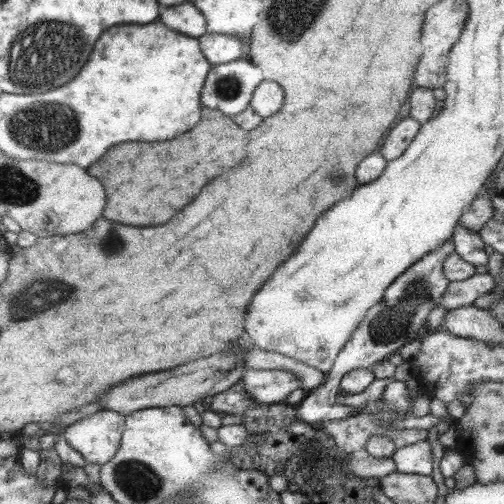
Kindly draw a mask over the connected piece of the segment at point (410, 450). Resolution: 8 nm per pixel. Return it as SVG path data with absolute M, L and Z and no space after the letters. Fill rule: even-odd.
M428 439L407 447L397 448L391 457L396 463L396 470L408 474L421 474L430 478L433 457Z

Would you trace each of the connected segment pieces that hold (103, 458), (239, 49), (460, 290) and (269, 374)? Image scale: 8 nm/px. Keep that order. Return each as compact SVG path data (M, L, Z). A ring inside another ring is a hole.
M100 410L88 415L62 430L68 444L80 452L86 463L106 464L115 458L126 430L127 415L111 410Z
M208 31L206 35L197 39L212 66L228 64L234 60L245 58L244 42L238 40L236 36Z
M474 273L466 280L450 280L448 289L442 295L438 306L444 306L449 311L472 305L476 299L488 294L492 288L494 288L494 277L488 273Z
M247 369L243 374L244 389L250 394L252 400L258 400L260 404L278 404L286 402L291 392L302 387L302 382L294 372L287 369Z

